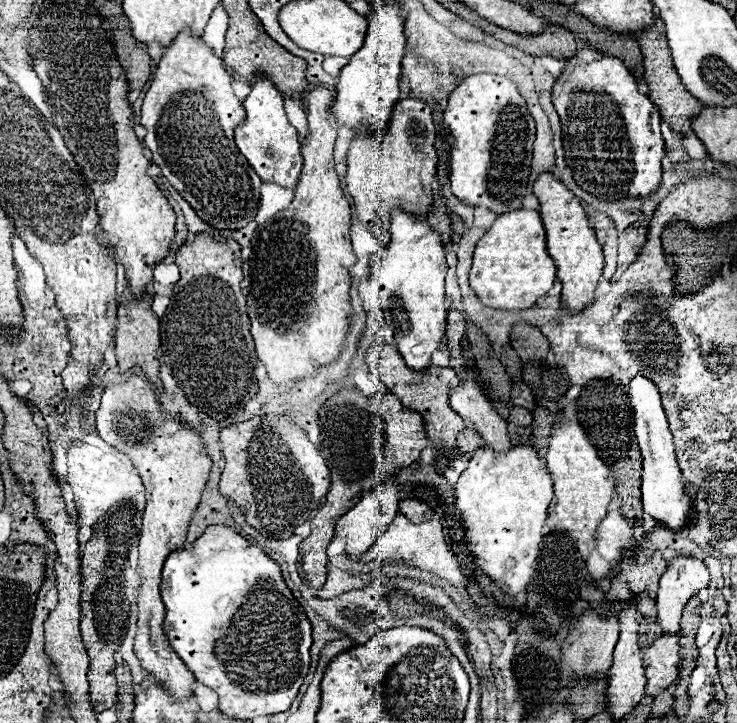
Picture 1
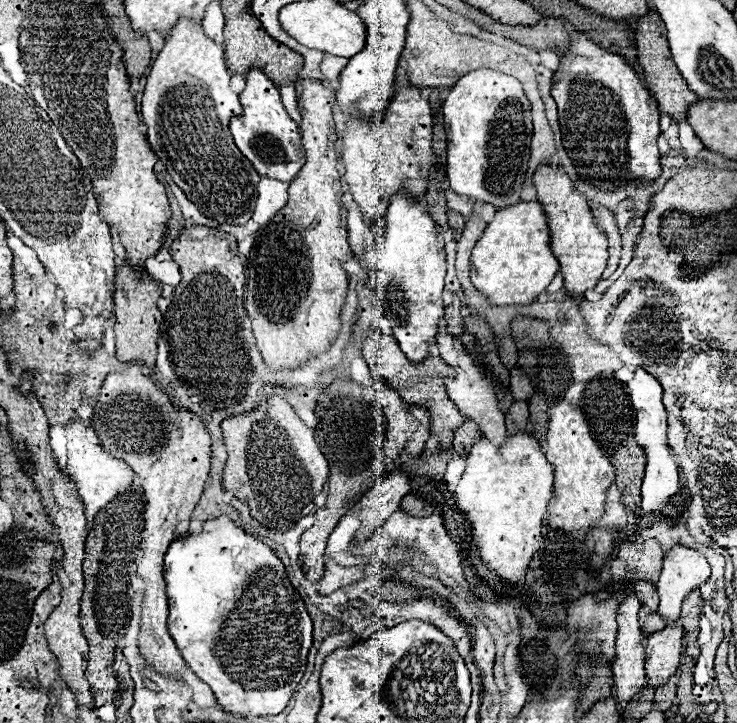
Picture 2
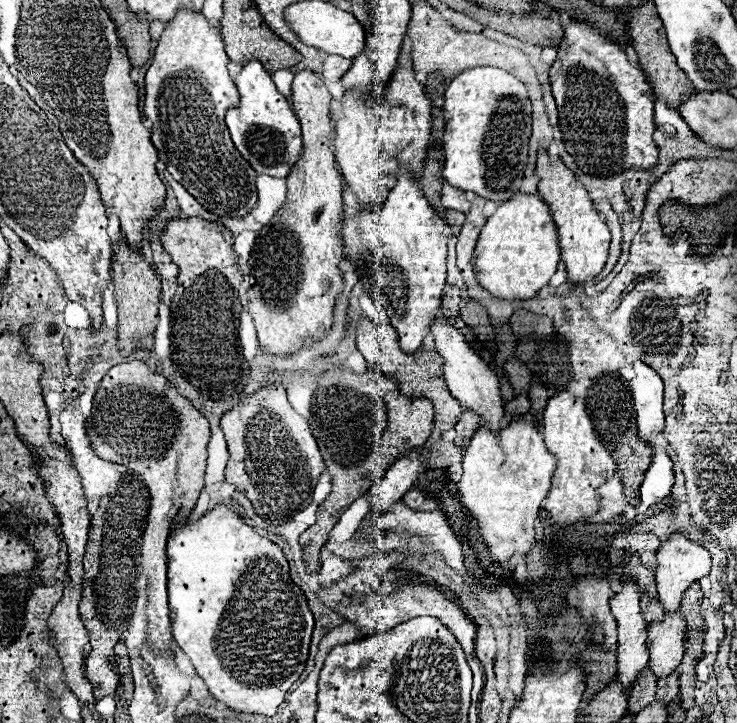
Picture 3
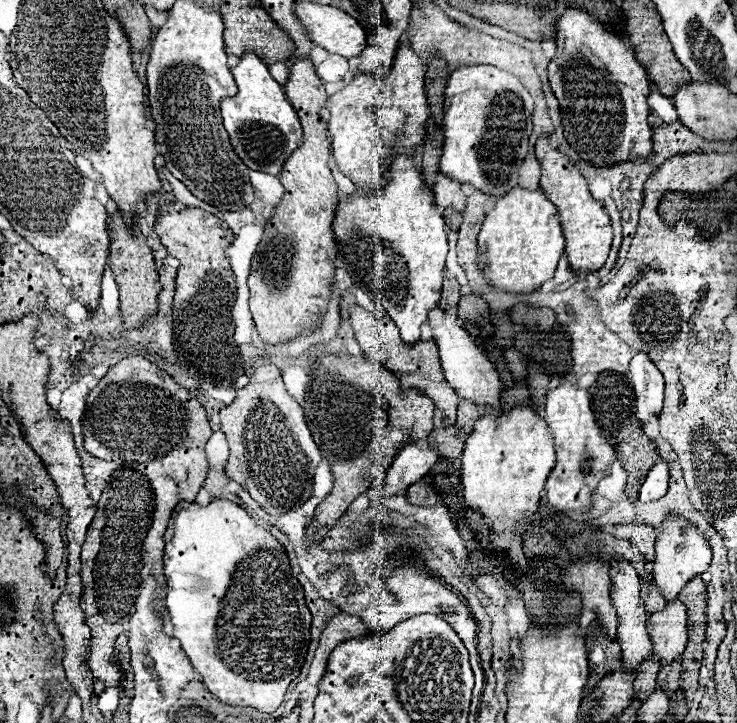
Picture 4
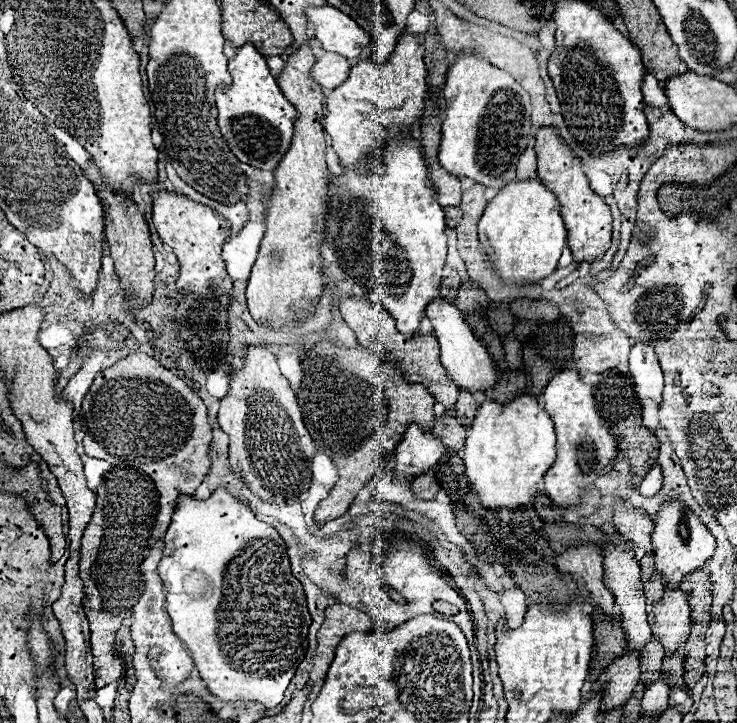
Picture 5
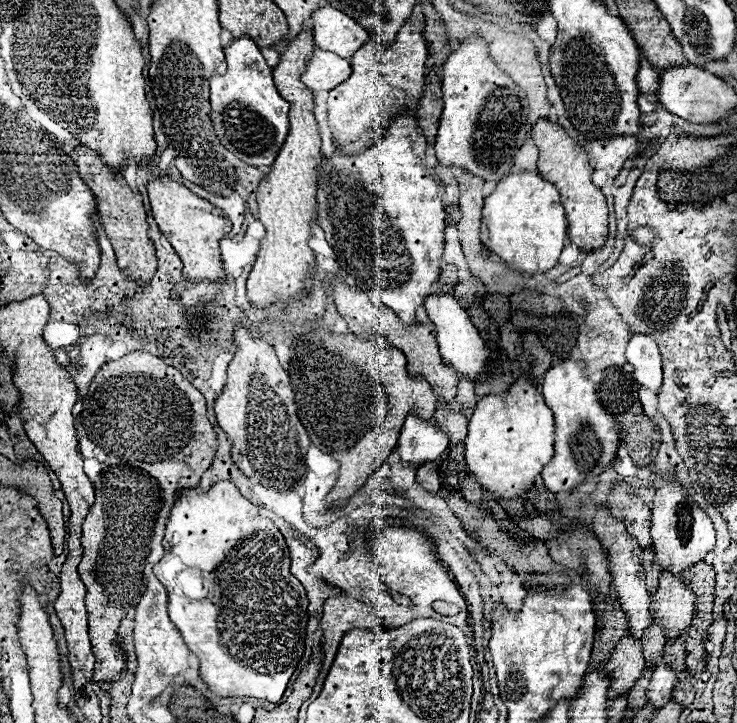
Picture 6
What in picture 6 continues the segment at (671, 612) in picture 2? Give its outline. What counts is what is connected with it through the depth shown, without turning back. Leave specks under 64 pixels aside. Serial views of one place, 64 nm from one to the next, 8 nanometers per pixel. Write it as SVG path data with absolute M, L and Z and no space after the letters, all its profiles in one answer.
M662 476L662 486L656 486L650 534L656 550L656 562L670 572L684 572L690 564L702 560L716 544L716 530L710 516L688 496L688 490L672 476Z

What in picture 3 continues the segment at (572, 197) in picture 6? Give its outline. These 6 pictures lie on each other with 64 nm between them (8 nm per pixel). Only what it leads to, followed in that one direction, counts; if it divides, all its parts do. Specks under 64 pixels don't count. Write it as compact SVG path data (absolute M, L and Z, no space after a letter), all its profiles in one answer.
M540 150L536 170L540 174L538 194L550 204L554 222L558 226L558 236L562 246L560 258L562 262L566 262L568 280L572 284L586 284L592 278L596 278L606 264L608 246L610 246L610 228L604 222L602 214L598 214L598 210L594 208L580 178L560 158L552 160L546 150Z

